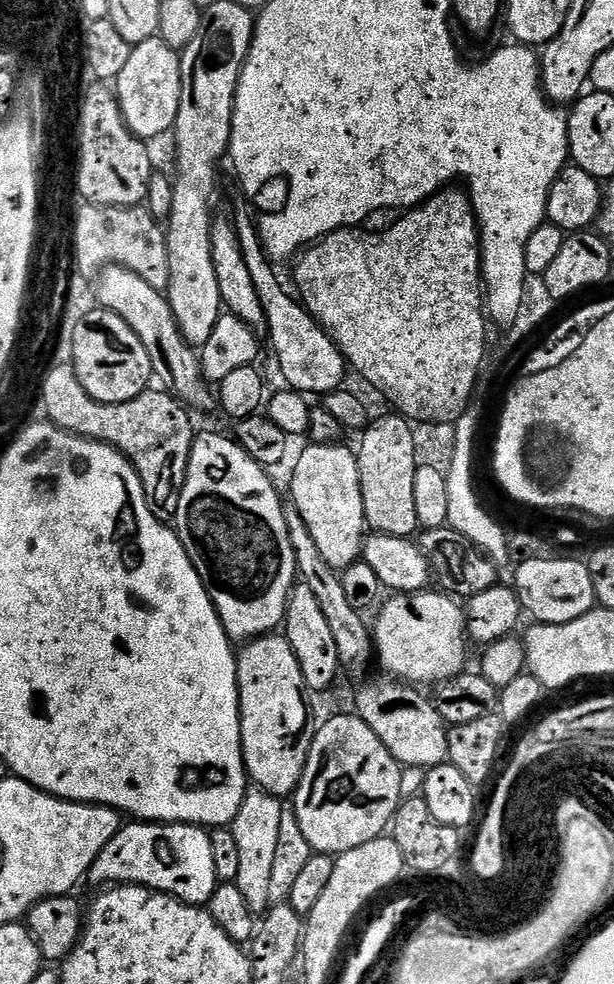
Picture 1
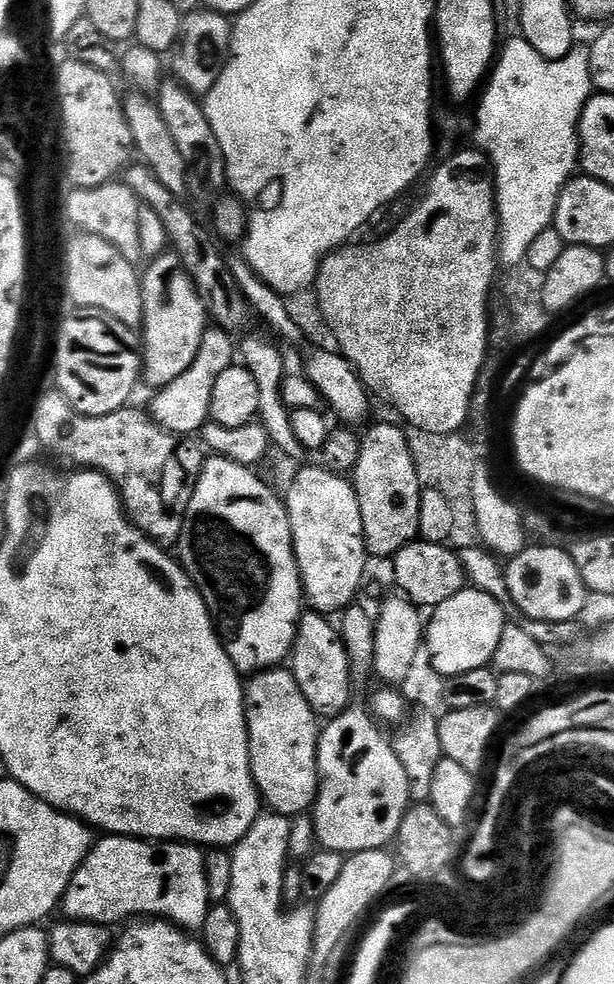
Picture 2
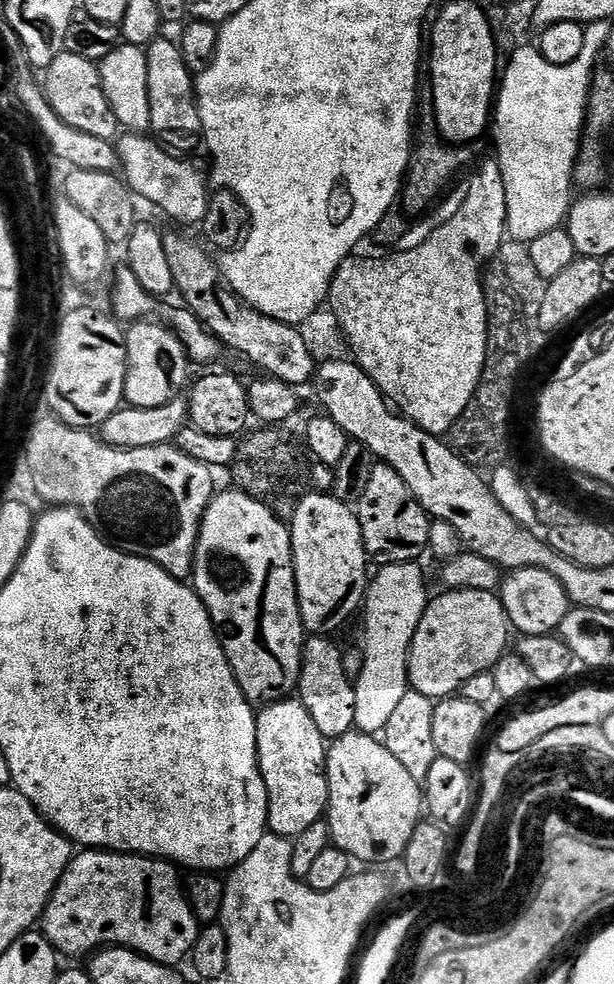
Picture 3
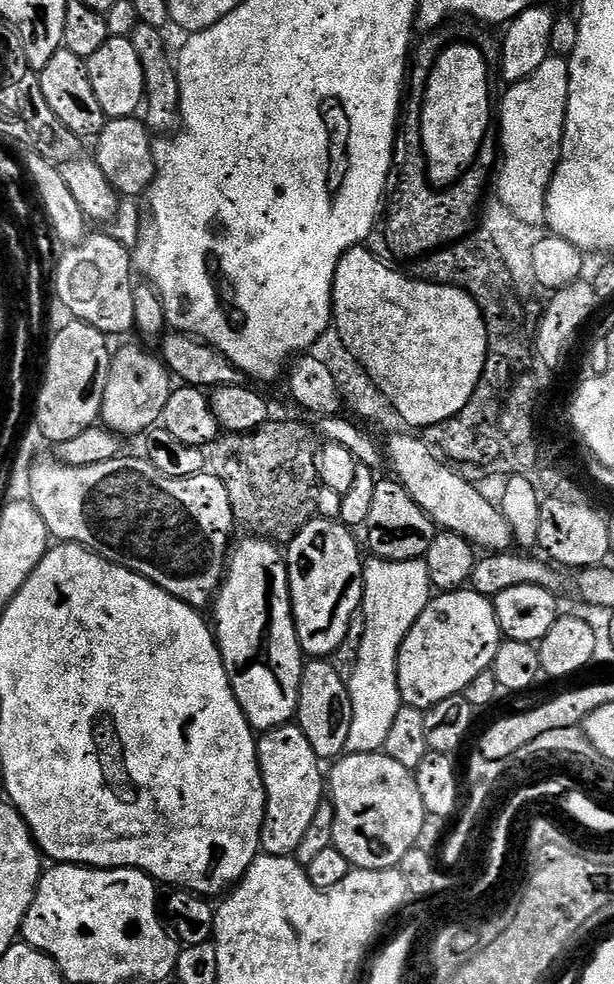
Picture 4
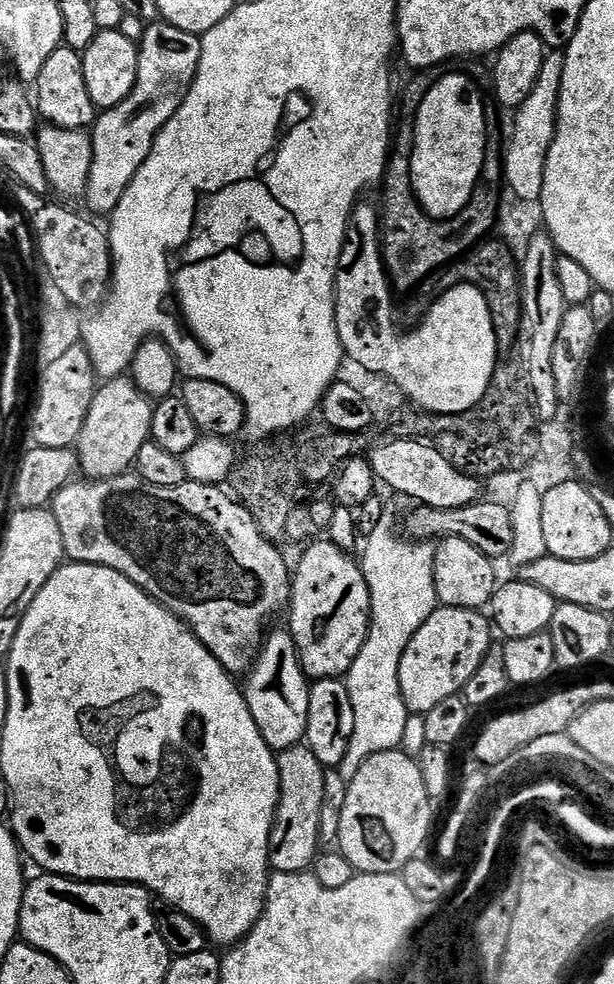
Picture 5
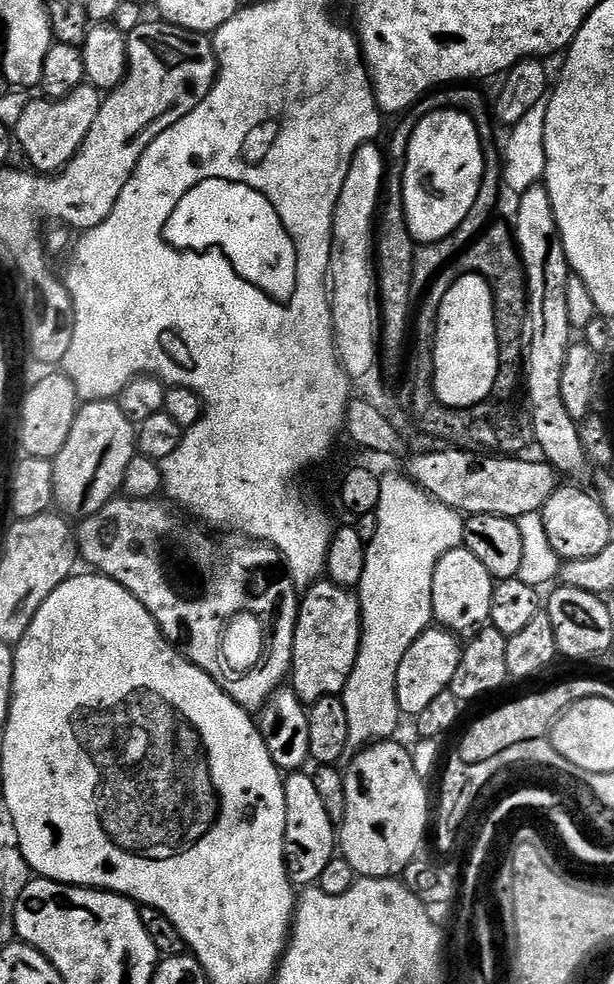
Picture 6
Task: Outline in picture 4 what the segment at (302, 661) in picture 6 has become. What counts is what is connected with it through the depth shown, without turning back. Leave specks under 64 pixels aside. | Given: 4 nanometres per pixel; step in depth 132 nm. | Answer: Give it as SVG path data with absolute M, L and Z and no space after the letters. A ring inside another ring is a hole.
M314 518L300 533L286 545L288 562L288 585L292 595L292 617L296 623L296 633L300 649L308 658L332 658L332 655L348 640L352 619L357 619L364 602L364 566L360 560L360 548L356 545L353 529L347 528L339 520Z

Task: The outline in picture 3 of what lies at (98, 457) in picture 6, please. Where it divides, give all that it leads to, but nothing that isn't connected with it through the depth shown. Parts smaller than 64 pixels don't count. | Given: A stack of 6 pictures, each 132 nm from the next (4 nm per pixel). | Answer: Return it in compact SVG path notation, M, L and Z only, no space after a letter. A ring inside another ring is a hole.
M136 322L129 328L132 329L127 329L124 338L124 349L126 350L125 401L133 408L166 406L172 400L177 399L189 383L190 361L187 351L176 333L159 322Z

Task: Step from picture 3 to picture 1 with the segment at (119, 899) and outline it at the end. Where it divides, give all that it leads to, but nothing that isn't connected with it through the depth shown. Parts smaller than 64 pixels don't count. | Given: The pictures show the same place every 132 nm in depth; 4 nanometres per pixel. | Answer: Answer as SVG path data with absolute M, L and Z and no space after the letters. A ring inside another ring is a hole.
M128 822L106 842L102 854L94 858L87 883L99 886L141 884L155 892L165 892L183 904L207 905L218 883L214 874L214 858L210 851L210 835L199 824L154 824Z

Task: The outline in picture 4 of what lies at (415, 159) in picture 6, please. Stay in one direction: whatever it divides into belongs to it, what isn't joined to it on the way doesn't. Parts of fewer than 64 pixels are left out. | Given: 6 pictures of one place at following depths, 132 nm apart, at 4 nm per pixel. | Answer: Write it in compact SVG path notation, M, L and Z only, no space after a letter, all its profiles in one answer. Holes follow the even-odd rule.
M449 44L428 75L420 115L420 137L433 185L452 185L467 173L488 138L491 120L493 123L494 100L492 104L488 97L487 58L472 44Z

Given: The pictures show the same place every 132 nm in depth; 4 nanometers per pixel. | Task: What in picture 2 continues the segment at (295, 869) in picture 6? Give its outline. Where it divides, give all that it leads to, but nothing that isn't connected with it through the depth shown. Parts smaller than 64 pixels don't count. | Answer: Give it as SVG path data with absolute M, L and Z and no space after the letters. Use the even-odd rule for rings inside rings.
M277 666L257 672L249 680L252 681L244 684L244 717L248 720L248 749L256 788L261 794L263 803L271 811L289 818L300 816L315 805L316 795L320 789L318 750L322 731L321 721L310 706L310 702L306 702L302 686L298 686L294 674L287 667Z

